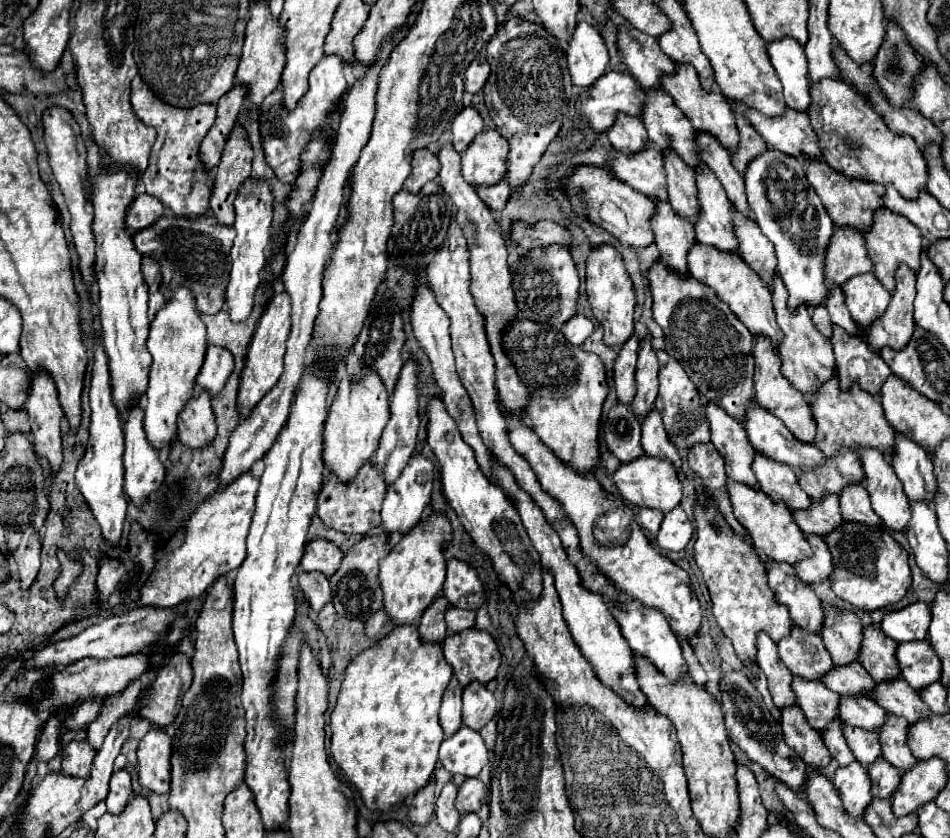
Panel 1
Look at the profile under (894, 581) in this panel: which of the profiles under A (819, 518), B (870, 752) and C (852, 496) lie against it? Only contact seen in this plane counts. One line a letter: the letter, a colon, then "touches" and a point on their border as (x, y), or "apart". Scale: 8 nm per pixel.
A: touches (833, 529)
B: apart
C: touches (862, 524)

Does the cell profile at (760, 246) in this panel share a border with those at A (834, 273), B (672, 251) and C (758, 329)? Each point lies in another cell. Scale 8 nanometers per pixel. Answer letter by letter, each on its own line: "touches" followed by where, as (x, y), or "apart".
A: apart
B: apart
C: touches (756, 273)

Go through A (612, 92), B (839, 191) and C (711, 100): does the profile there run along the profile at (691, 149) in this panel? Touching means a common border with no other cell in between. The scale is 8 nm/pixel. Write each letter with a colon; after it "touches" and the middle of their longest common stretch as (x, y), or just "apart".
A: touches (645, 103)
B: apart
C: touches (680, 109)

